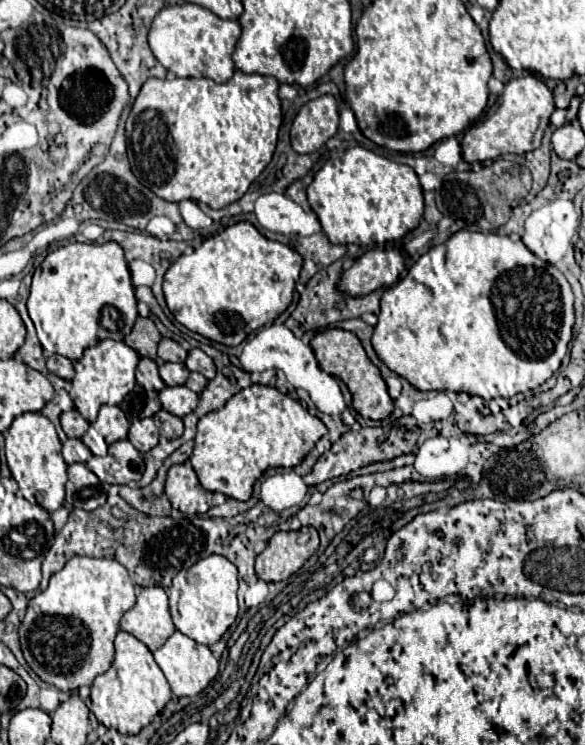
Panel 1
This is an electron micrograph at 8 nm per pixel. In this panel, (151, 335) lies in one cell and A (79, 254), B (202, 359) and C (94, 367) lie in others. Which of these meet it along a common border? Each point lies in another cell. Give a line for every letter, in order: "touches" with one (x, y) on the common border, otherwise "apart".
A: touches (131, 329)
B: apart
C: touches (132, 348)

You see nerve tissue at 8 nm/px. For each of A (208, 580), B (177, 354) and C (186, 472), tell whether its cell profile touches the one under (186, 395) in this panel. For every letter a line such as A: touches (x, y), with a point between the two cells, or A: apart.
A: apart
B: apart
C: apart

